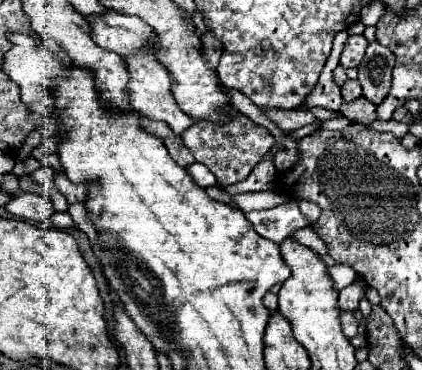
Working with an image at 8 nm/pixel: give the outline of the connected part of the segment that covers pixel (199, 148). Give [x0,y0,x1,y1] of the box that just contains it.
[182,114,274,186]

